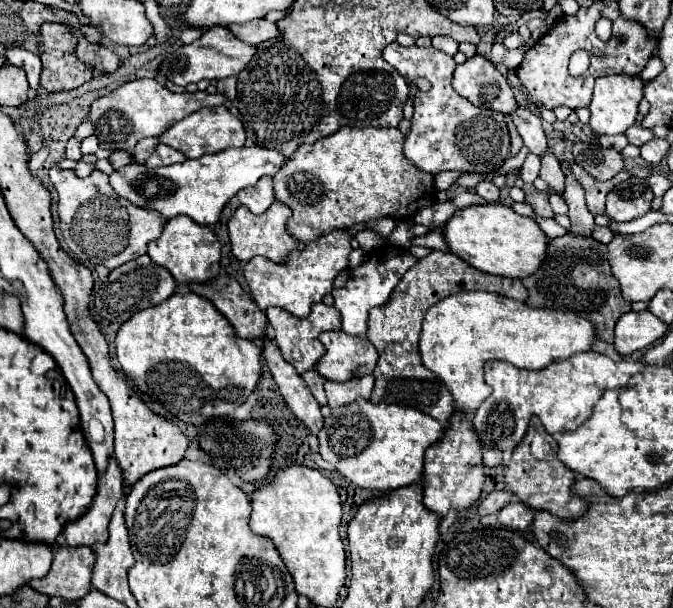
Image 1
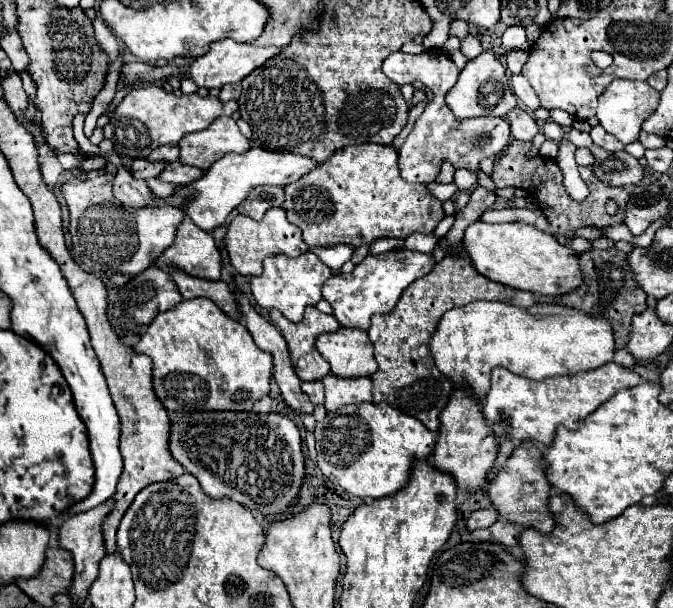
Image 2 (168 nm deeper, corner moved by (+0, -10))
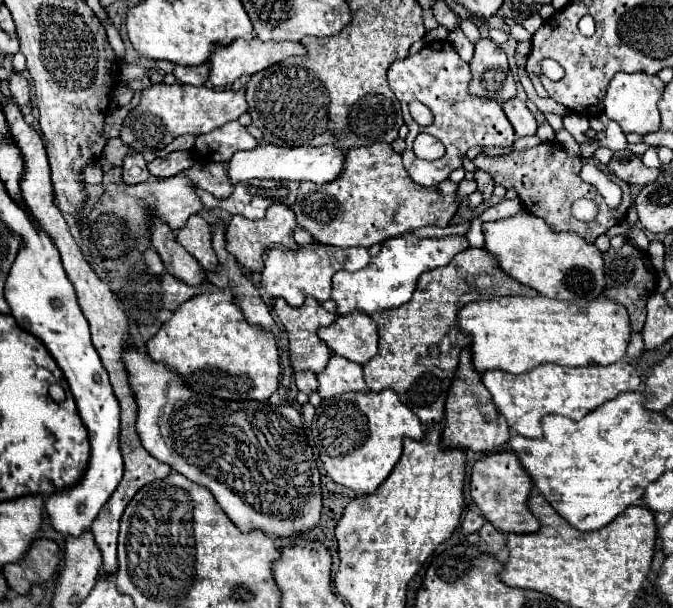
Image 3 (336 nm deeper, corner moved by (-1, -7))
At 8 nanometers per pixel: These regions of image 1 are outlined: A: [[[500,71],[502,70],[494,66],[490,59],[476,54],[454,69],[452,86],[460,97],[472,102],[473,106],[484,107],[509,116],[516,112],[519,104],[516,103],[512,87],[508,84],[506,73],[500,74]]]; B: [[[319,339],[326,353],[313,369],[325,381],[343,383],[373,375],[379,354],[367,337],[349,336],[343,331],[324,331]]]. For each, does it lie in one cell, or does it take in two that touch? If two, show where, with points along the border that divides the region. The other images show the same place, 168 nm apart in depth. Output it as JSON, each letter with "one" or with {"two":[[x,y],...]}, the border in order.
{"A":"one","B":"one"}

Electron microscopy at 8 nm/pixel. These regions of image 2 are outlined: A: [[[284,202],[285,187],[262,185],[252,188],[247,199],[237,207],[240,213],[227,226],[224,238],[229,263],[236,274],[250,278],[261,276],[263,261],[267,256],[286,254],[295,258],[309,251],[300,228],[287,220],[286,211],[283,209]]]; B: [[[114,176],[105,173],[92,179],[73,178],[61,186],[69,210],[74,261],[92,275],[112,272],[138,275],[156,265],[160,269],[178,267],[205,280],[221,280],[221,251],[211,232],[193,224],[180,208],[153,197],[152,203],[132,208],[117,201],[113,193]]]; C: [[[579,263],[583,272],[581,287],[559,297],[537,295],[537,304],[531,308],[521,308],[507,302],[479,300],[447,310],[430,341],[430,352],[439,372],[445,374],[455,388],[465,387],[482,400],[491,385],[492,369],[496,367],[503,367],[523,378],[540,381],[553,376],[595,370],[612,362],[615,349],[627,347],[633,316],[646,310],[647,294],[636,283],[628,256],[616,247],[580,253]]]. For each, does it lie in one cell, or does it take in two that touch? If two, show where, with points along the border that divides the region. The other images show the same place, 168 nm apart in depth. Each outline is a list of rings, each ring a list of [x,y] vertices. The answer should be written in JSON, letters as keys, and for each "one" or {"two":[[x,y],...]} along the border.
{"A":{"two":[[282,207],[272,207],[259,220],[251,219],[242,213],[239,214]]},"B":{"two":[[185,215],[176,228],[173,241],[157,258],[156,264]]},"C":{"two":[[537,303],[561,302],[595,317],[605,318],[611,325],[615,348]]}}

